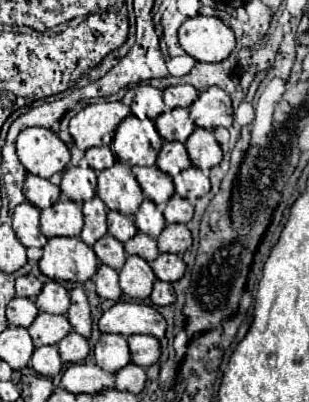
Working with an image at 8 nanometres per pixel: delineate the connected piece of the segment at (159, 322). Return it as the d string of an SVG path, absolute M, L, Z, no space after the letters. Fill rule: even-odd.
M118 302L110 310L106 310L98 322L100 332L110 334L150 334L154 338L164 338L166 332L166 320L162 314L148 306L138 302Z

